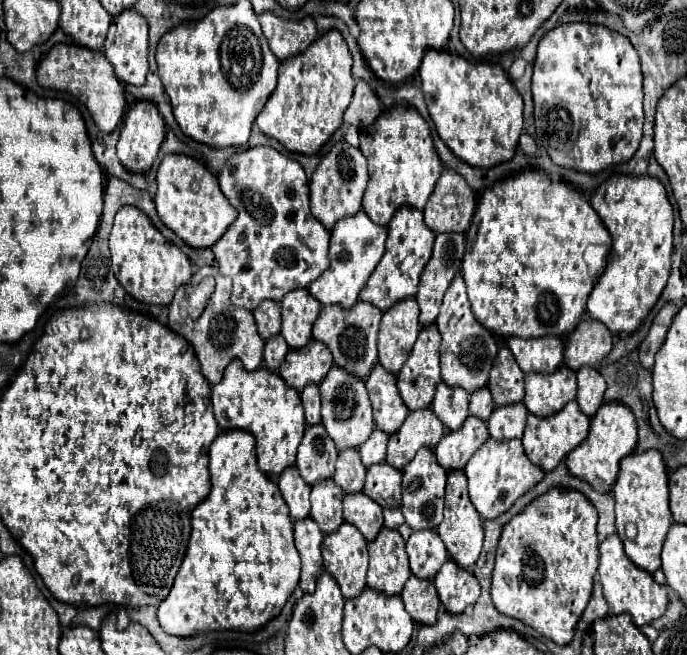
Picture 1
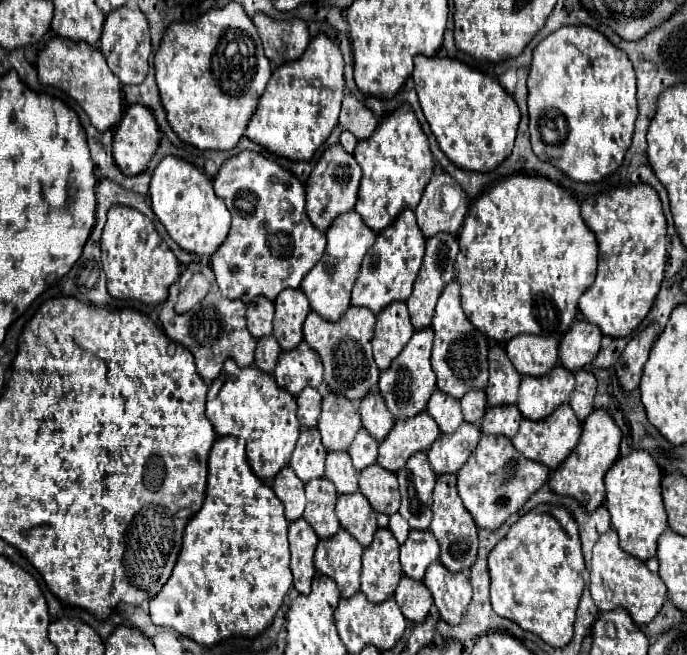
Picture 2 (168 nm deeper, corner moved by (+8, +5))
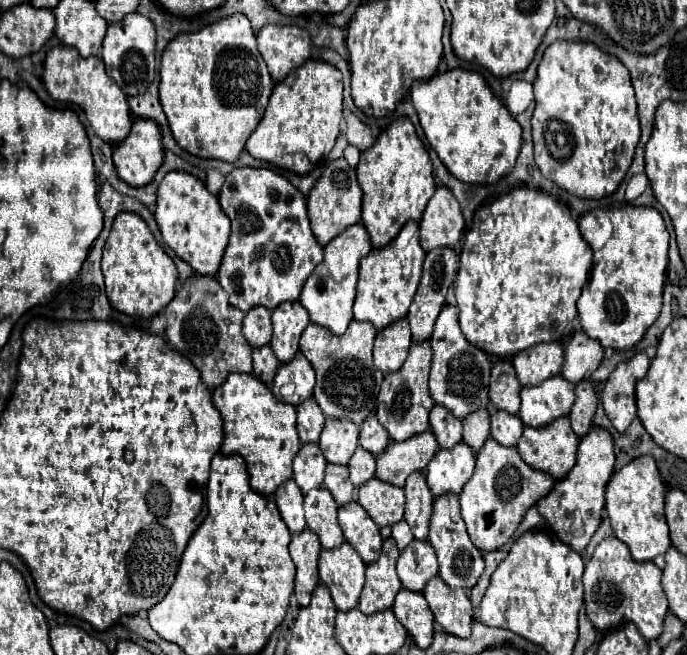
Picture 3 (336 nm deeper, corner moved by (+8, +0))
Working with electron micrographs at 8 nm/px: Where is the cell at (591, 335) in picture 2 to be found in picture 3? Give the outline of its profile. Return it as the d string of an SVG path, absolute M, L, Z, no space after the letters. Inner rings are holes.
M576 331L564 347L564 365L560 375L572 383L588 379L598 369L602 357L604 347L584 331Z

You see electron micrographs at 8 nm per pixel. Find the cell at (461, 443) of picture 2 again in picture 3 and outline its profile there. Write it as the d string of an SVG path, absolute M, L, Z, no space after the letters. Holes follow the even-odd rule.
M458 443L452 449L440 449L426 467L426 479L432 495L460 493L474 473L474 461L474 453L466 443Z

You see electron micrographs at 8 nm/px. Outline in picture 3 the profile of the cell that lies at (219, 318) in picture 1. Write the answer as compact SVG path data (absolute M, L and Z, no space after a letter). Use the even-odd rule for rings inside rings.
M192 275L164 309L168 341L188 357L208 387L218 387L230 373L252 373L252 347L242 335L244 313L228 303L228 295L210 275Z

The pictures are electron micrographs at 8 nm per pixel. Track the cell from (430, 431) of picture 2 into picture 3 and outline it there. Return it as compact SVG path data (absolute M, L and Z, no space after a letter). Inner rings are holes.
M430 429L406 441L392 441L386 451L376 457L376 477L404 487L408 475L424 471L436 451L438 441Z

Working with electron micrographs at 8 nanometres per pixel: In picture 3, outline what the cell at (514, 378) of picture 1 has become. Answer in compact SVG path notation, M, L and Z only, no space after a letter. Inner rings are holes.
M508 359L496 361L490 377L490 405L516 415L520 409L520 389L522 385L516 377L514 365Z

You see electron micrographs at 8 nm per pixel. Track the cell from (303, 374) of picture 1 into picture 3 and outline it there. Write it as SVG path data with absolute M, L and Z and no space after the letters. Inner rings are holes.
M298 353L298 355L294 355L292 361L280 365L278 377L272 383L272 393L276 395L276 399L280 399L284 403L298 405L298 403L302 403L304 399L308 399L312 395L314 381L316 381L316 375L312 371L312 365L308 363L308 359L304 355ZM284 383L294 383L294 387L296 387L290 397L282 397L280 395L280 387Z

